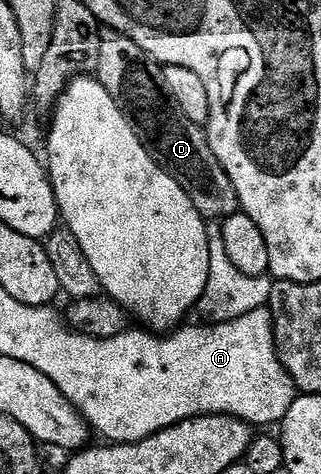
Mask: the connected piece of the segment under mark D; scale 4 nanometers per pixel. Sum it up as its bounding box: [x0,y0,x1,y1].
[94,29,240,220]

